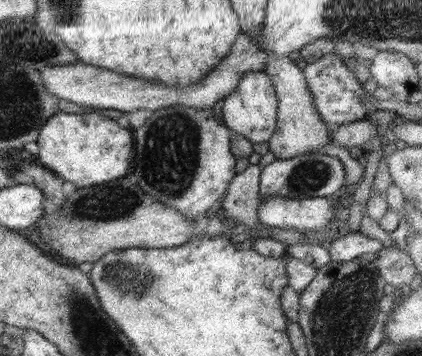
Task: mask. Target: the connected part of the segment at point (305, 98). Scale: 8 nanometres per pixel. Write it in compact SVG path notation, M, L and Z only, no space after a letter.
M268 57L265 72L274 84L275 95L278 98L277 119L275 119L275 132L267 141L269 152L273 153L275 160L291 159L297 155L315 152L323 146L329 146L329 129L319 113L313 107L312 93L306 83L306 77L295 62L287 57Z

